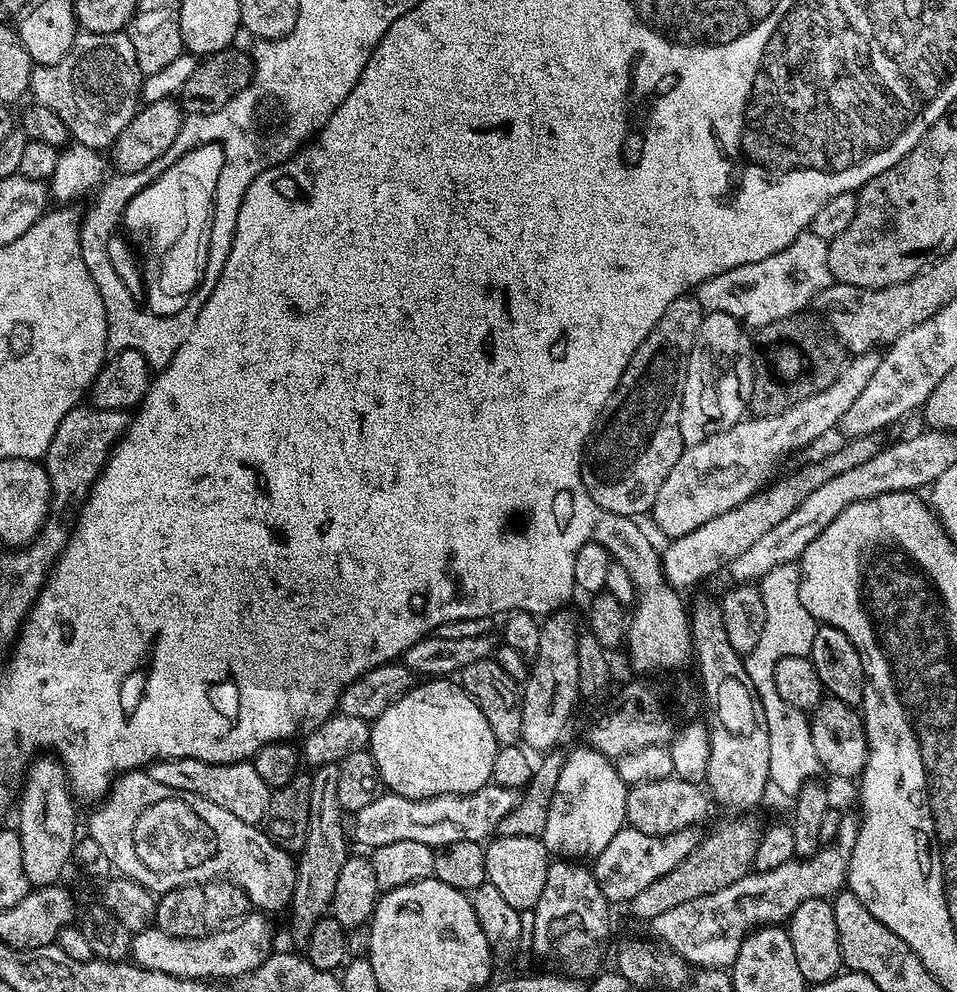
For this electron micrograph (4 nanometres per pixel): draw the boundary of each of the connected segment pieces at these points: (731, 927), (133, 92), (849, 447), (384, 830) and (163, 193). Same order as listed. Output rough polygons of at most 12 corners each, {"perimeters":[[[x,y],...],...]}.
{"perimeters":[[[859,833],[778,870],[658,914],[650,928],[689,966],[731,969],[757,926],[847,885]],[[81,31],[30,96],[108,150],[141,107],[127,31]],[[875,433],[802,467],[675,537],[665,580],[723,571],[807,494],[880,451]],[[491,782],[465,796],[374,798],[350,820],[364,850],[484,842],[517,808]],[[200,144],[124,207],[146,307],[200,286],[224,147]]]}

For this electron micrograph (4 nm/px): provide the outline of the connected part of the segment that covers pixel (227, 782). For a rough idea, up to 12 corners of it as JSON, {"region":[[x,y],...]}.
{"region":[[157,760],[148,776],[259,825],[272,789],[250,762]]}

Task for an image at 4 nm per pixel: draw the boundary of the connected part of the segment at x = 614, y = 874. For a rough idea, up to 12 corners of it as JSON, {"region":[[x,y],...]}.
{"region":[[625,826],[595,857],[602,894],[630,902],[700,843]]}

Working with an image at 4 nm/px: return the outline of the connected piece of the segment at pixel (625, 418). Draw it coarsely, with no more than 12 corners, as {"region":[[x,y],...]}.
{"region":[[674,298],[584,449],[602,510],[651,513],[684,453],[706,313]]}

